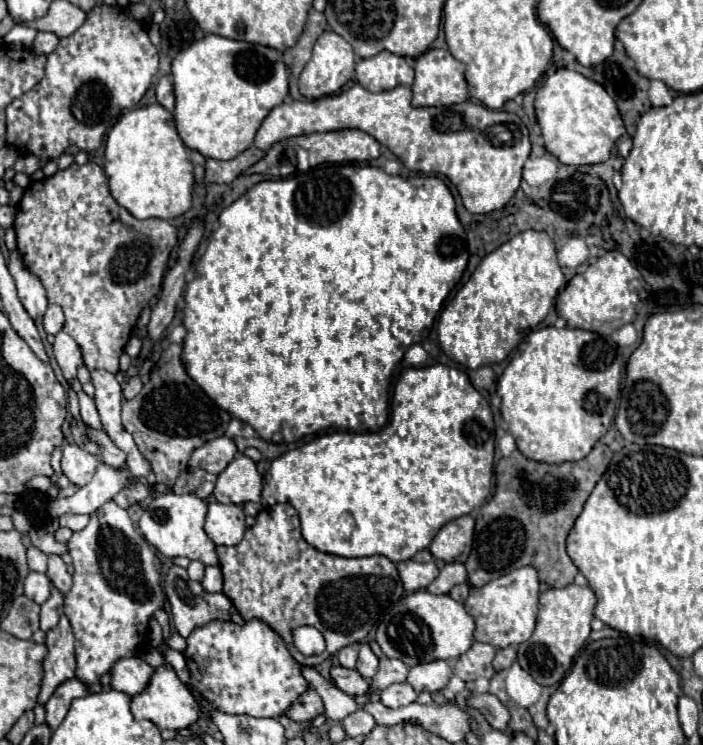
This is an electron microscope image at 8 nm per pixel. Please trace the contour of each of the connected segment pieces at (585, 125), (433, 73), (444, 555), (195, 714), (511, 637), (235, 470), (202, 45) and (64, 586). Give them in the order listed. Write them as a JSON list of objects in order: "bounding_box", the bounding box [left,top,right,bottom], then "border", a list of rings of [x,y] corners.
[{"bounding_box":[535,67,625,165],"border":[[[565,67],[545,79],[535,97],[535,111],[545,139],[545,149],[565,165],[607,161],[615,141],[625,133],[617,105],[603,85]]]},{"bounding_box":[413,49,469,107],"border":[[[427,49],[423,55],[415,59],[415,83],[413,83],[413,105],[435,105],[445,107],[453,103],[461,103],[469,99],[467,81],[465,81],[465,65],[457,61],[449,49]]]},{"bounding_box":[429,515,475,563],"border":[[[463,515],[449,521],[435,535],[429,551],[433,553],[435,559],[441,559],[445,563],[449,561],[465,563],[473,545],[473,527],[475,519],[471,515]]]},{"bounding_box":[131,665,199,729],"border":[[[165,665],[155,667],[147,687],[131,697],[131,713],[139,719],[153,721],[159,729],[181,729],[189,727],[199,719],[199,705],[193,693],[185,687],[185,683],[177,677],[177,673]]]},{"bounding_box":[465,567,539,649],"border":[[[521,567],[499,579],[489,581],[483,587],[471,587],[469,597],[465,599],[465,609],[475,619],[475,641],[489,643],[497,649],[527,641],[535,629],[535,615],[539,605],[537,597],[539,579],[533,567]]]},{"bounding_box":[213,455,263,505],"border":[[[237,455],[225,471],[219,473],[213,499],[219,503],[241,505],[247,501],[259,501],[263,491],[263,479],[257,471],[257,465],[245,457]]]},{"bounding_box":[173,35,287,159],"border":[[[207,35],[187,47],[173,59],[173,85],[175,85],[175,125],[181,141],[199,151],[203,157],[213,159],[231,159],[247,149],[263,119],[271,113],[273,107],[281,105],[287,97],[287,67],[281,59],[281,53],[271,47],[253,45],[245,41],[233,41],[219,35]]]},{"bounding_box":[47,555,73,593],"border":[[[49,555],[49,571],[47,571],[47,577],[53,581],[53,585],[61,591],[61,593],[67,593],[73,585],[71,581],[71,575],[67,573],[67,567],[63,563],[63,559],[59,555]]]}]

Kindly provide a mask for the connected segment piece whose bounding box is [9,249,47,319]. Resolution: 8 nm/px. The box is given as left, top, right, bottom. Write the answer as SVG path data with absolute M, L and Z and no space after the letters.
M19 249L11 251L11 255L9 255L9 271L15 279L19 301L23 303L23 307L27 309L27 313L33 319L41 319L47 309L45 287L43 287L41 279L25 267L23 255L19 253Z

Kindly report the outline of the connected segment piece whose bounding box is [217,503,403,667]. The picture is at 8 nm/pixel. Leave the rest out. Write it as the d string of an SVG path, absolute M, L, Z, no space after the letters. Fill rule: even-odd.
M289 503L263 509L257 515L255 525L251 525L245 531L245 537L241 543L233 547L217 547L217 555L219 555L219 567L225 579L223 593L231 599L239 615L243 619L257 617L261 621L267 621L285 639L287 649L297 659L297 663L307 665L307 667L315 667L323 663L333 653L337 653L343 645L349 645L355 641L361 643L363 635L367 639L373 627L377 625L379 617L383 615L383 611L395 605L403 597L403 585L401 585L401 579L399 579L399 573L393 561L389 561L383 555L347 559L347 557L317 551L313 545L309 545L303 539L301 527L299 527L299 515L295 507ZM301 625L311 625L323 633L327 649L321 655L305 657L297 651L297 647L293 645L293 629Z

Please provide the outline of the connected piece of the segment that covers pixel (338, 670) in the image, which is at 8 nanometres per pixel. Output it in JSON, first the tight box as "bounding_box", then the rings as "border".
{"bounding_box":[329,665,369,697],"border":[[[333,665],[333,667],[329,669],[329,675],[331,675],[333,683],[335,683],[341,691],[349,693],[351,697],[355,697],[355,695],[365,695],[367,689],[369,689],[369,683],[367,683],[355,669],[347,669],[347,667],[341,667],[341,665]]]}

